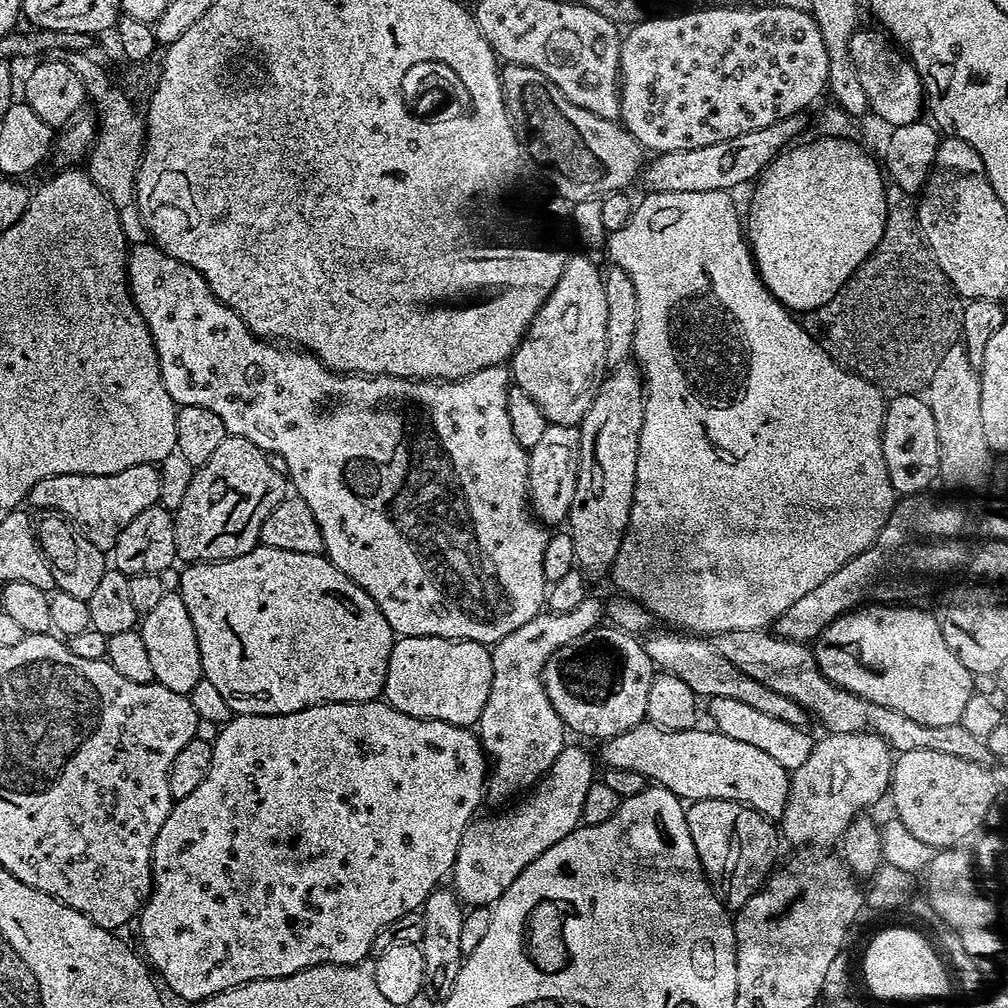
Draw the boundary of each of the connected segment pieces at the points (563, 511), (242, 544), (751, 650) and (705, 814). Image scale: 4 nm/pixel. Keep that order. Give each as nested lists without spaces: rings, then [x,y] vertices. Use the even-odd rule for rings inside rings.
[[[549,424],[546,434],[542,434],[542,438],[530,450],[528,458],[530,500],[535,511],[549,525],[556,524],[559,520],[560,523],[567,521],[568,511],[574,502],[574,490],[578,486],[581,454],[580,429],[574,424],[568,426]]]
[[[225,435],[222,446],[192,473],[182,506],[174,510],[176,555],[184,562],[229,560],[246,554],[260,544],[266,514],[282,502],[290,484],[276,468],[269,453],[244,436]]]
[[[758,628],[715,633],[714,643],[718,654],[723,654],[733,666],[738,666],[742,674],[750,674],[750,678],[770,686],[770,690],[778,690],[778,694],[794,698],[794,702],[798,702],[811,715],[813,712],[828,727],[825,729],[829,733],[878,732],[896,754],[910,750],[934,750],[983,765],[993,759],[985,741],[974,738],[974,734],[970,734],[970,730],[966,730],[966,726],[960,723],[950,726],[922,726],[922,722],[914,722],[898,710],[878,706],[850,690],[842,690],[822,675],[816,653],[807,643],[784,640],[771,631]]]
[[[718,798],[694,800],[686,808],[686,826],[690,826],[704,875],[729,909],[741,908],[777,867],[776,851],[782,845],[777,825],[757,808]]]

